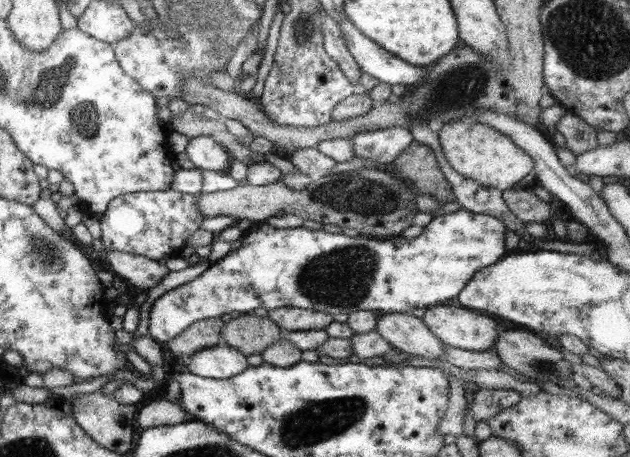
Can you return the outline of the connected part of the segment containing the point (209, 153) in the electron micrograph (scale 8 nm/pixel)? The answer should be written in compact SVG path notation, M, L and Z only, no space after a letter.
M198 136L188 142L185 150L196 169L218 171L228 166L228 150L208 136Z

